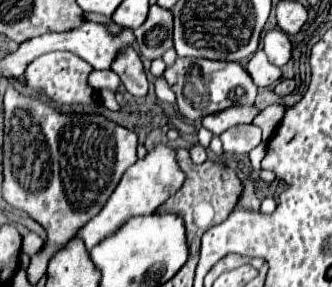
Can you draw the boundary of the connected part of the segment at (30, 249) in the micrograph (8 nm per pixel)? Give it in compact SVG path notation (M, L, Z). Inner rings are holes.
M29 232L27 236L23 236L23 252L27 254L27 256L33 256L33 254L37 254L39 252L39 248L43 246L43 240L35 234L35 232Z

